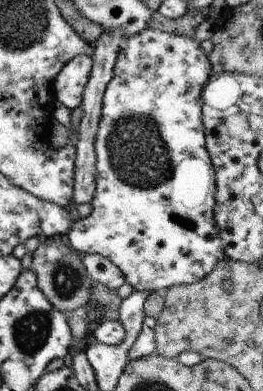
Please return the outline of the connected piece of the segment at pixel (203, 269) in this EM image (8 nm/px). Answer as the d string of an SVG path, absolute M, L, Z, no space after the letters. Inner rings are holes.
M152 28L125 40L117 55L114 75L102 100L96 136L96 193L91 203L94 210L89 217L76 217L64 240L81 257L98 254L110 259L134 291L153 293L163 287L202 281L219 261L227 259L214 219L217 171L206 149L202 123L201 93L212 75L209 57L197 39ZM161 149L167 161L163 167Z

